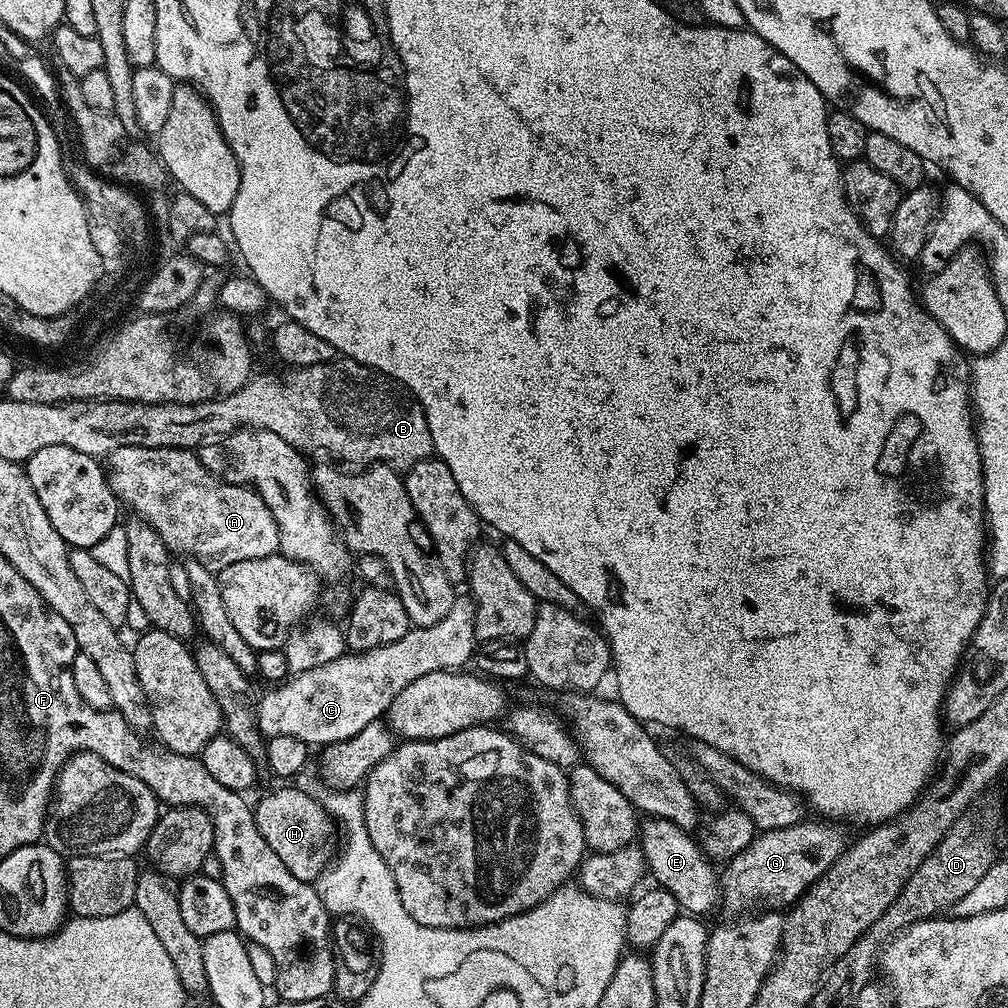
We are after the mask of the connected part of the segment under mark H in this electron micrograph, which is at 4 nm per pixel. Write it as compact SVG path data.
M280 788L277 792L266 793L260 801L255 801L254 811L258 834L262 834L262 838L266 838L266 843L270 845L270 850L274 850L278 858L282 858L286 870L290 870L290 874L294 874L294 878L299 880L319 881L321 872L324 871L334 852L334 844L332 848L334 818L324 809L323 803L300 788Z

